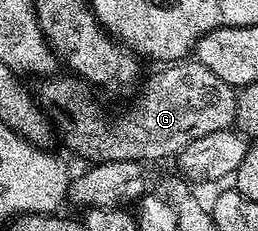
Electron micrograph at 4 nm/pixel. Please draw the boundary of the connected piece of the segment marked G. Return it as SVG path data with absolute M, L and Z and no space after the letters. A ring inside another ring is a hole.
M185 59L165 64L148 82L139 86L140 94L132 101L129 109L124 109L120 117L107 117L100 110L98 102L92 98L93 90L87 81L75 76L53 76L39 82L38 101L46 110L57 138L64 140L64 145L72 153L77 153L84 163L103 161L164 161L167 157L175 158L190 143L196 142L202 135L210 132L232 129L236 119L237 90L230 83L222 83L214 71L202 67L195 59Z

